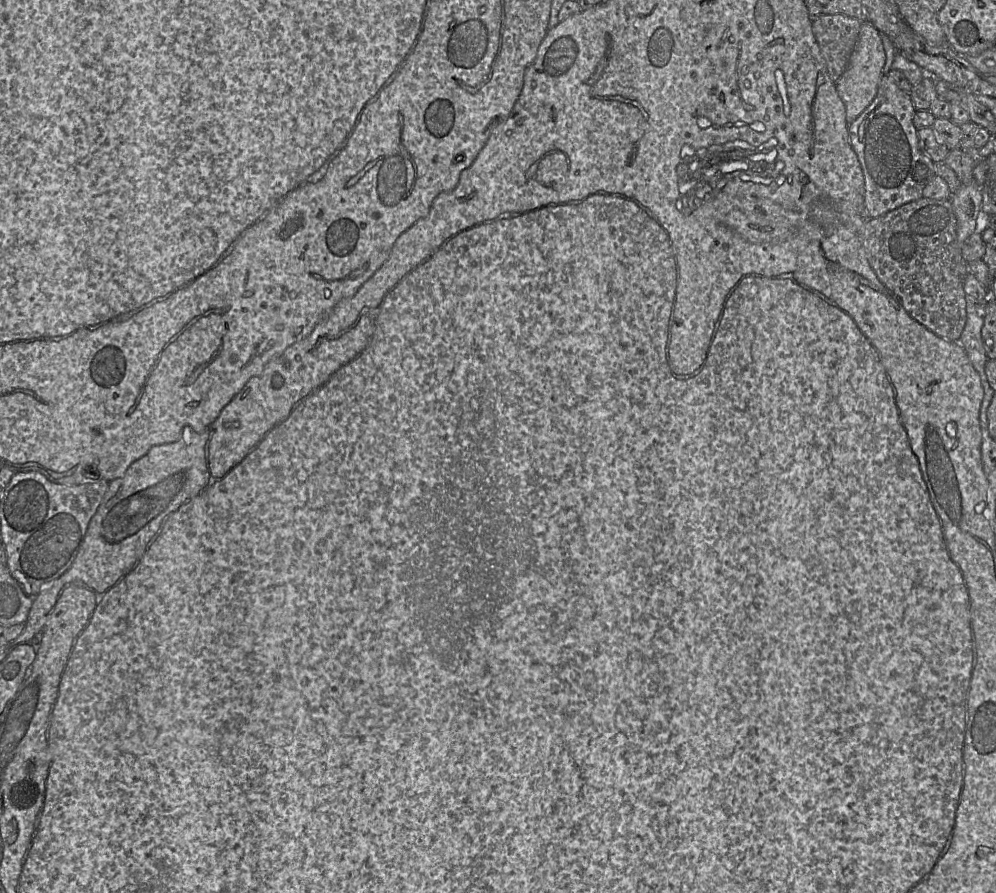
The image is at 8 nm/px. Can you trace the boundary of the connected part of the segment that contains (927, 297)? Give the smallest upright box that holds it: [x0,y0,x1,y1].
[863,197,966,342]

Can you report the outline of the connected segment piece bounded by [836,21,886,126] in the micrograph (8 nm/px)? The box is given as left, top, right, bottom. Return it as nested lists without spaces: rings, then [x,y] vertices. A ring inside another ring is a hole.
[[[871,22],[861,23],[857,43],[852,51],[848,65],[836,81],[837,92],[845,105],[847,126],[850,125],[876,97],[883,76],[885,51],[879,31]]]

